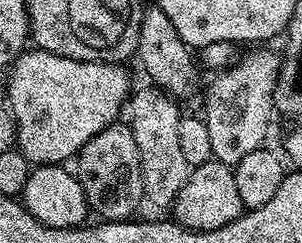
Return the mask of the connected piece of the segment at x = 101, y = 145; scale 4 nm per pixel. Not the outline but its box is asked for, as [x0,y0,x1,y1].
[74,122,145,221]

